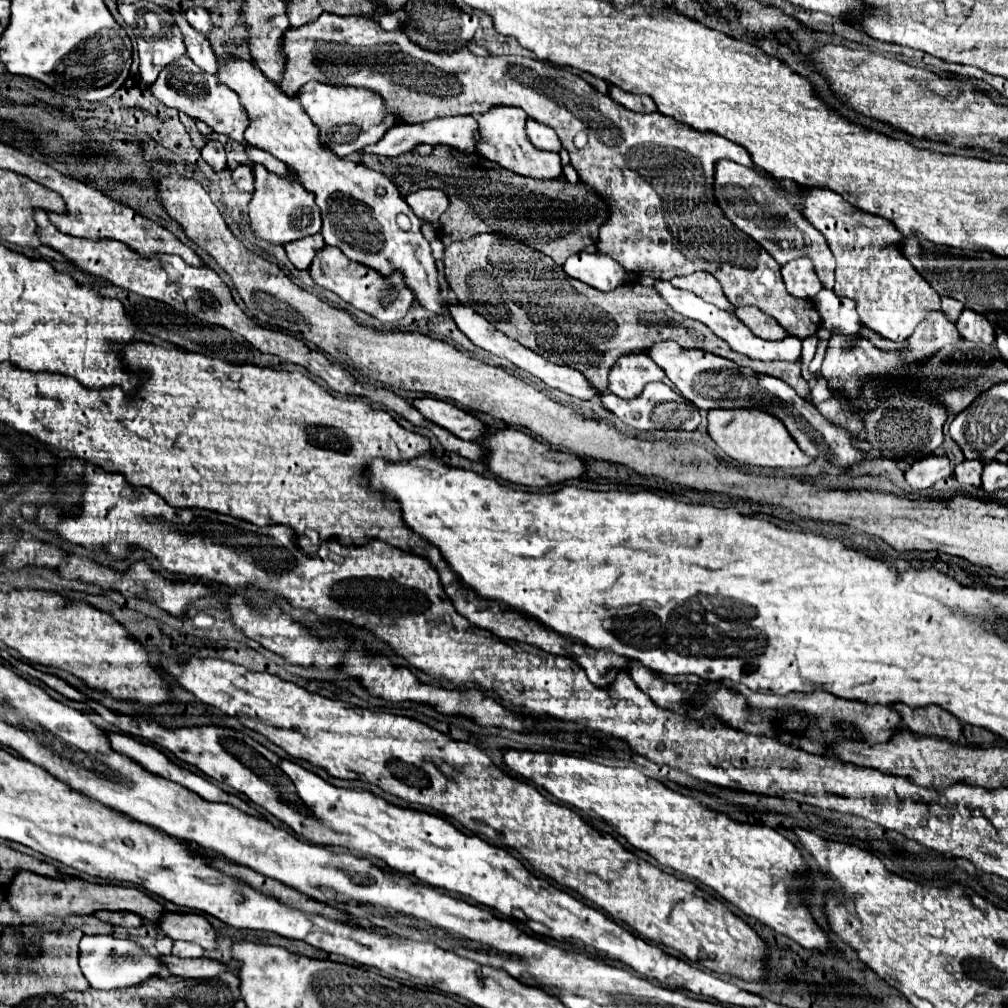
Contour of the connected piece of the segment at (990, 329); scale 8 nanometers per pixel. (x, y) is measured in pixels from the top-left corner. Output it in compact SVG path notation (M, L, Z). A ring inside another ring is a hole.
M964 308L956 320L958 332L962 338L970 340L970 342L984 342L984 344L992 344L994 342L994 326L988 318L984 318L984 314L976 314L976 310L968 310Z

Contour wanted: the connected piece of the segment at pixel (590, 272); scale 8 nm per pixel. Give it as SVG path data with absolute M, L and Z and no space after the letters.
M574 254L562 268L570 278L576 278L602 292L618 288L628 278L628 274L624 274L612 258L600 258L598 254Z

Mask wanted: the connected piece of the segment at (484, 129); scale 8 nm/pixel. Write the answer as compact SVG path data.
M494 106L492 110L478 116L480 124L480 142L476 144L476 152L492 162L498 162L500 166L532 178L558 178L562 174L562 162L558 152L536 150L524 132L526 122L524 110L516 106Z

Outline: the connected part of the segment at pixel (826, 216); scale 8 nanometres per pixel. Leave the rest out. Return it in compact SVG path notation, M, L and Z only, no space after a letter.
M760 168L756 170L762 178L772 180L784 194L800 198L802 216L826 236L826 242L836 258L838 268L834 292L838 296L856 300L860 322L866 328L878 332L884 338L902 342L912 336L926 310L940 308L940 296L936 294L936 290L932 290L932 286L924 282L924 278L916 270L912 270L912 264L896 250L896 246L892 246L892 240L896 242L896 238L900 238L900 232L890 220L866 214L864 210L846 204L846 200L832 190L804 188L790 180L776 180Z

